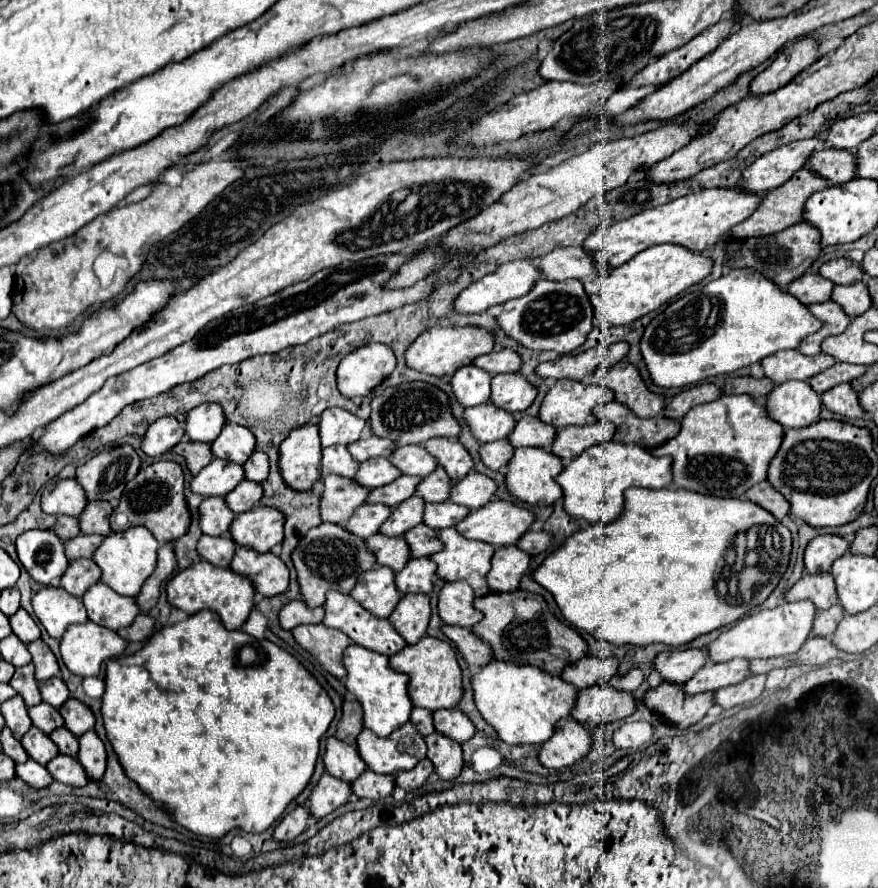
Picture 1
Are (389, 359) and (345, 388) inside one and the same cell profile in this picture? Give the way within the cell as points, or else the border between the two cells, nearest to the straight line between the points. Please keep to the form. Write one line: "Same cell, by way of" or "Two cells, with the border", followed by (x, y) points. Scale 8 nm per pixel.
Same cell, by way of (387, 357)

